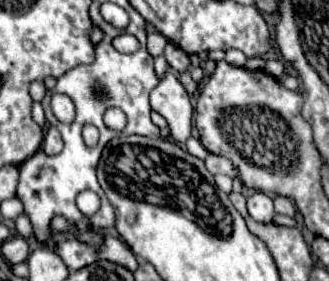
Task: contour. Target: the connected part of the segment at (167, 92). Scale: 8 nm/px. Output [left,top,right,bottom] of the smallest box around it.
[150,71,192,143]

